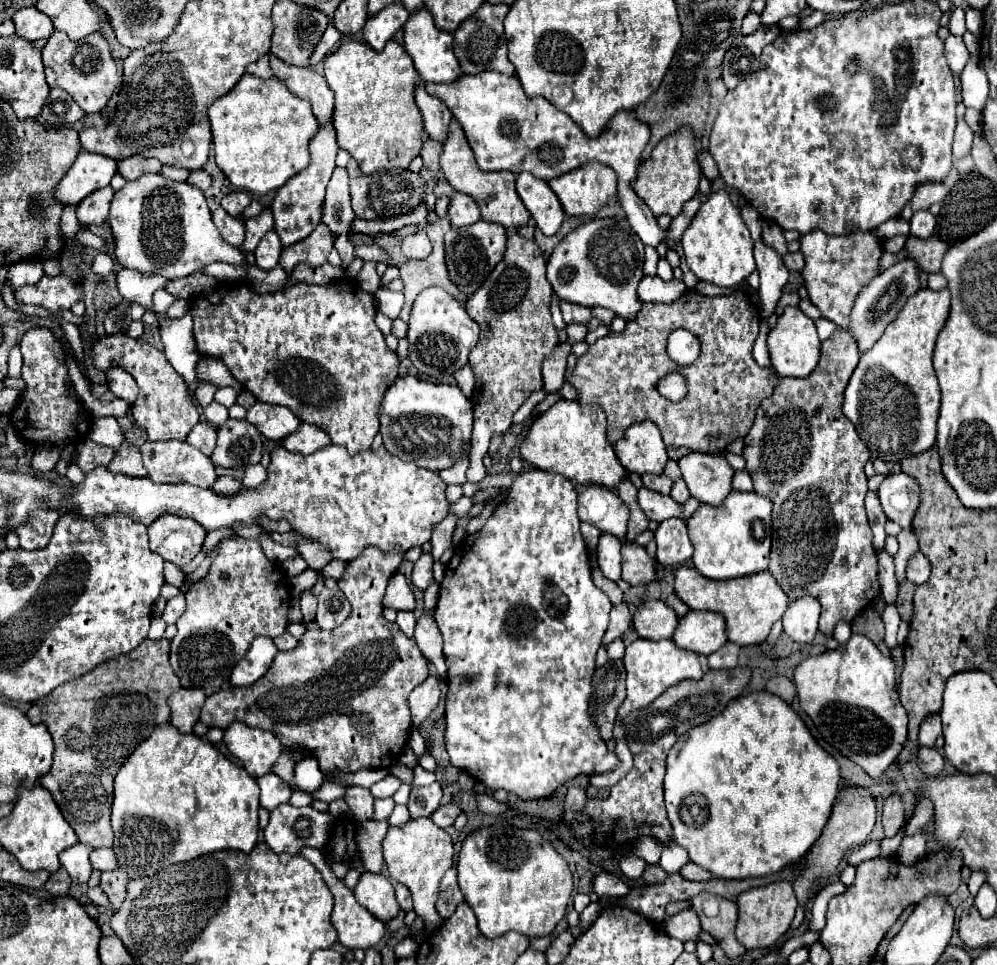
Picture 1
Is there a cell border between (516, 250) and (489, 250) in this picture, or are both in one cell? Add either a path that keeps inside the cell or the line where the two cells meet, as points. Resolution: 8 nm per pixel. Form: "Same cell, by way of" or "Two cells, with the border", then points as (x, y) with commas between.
Two cells, with the border (468, 297), (471, 297), (481, 287), (481, 284), (489, 277), (493, 268), (503, 261), (509, 232)

